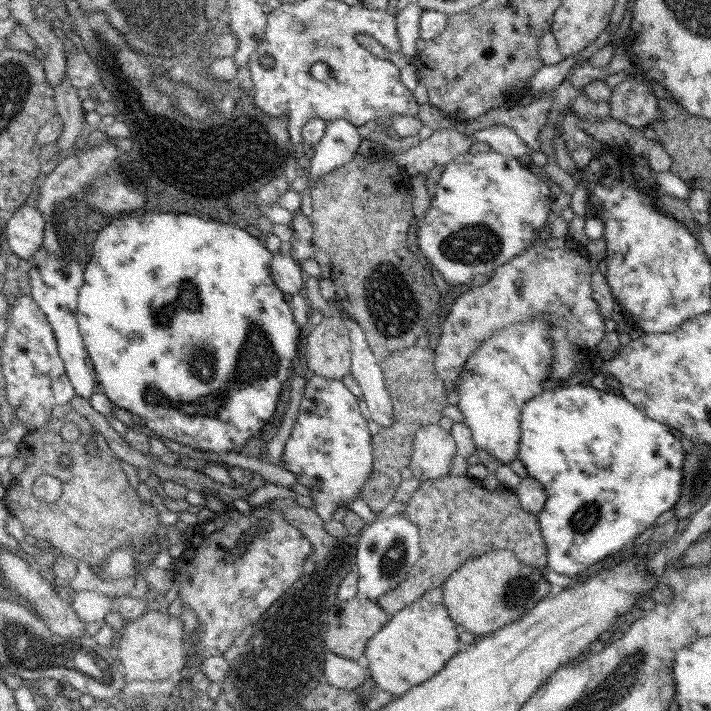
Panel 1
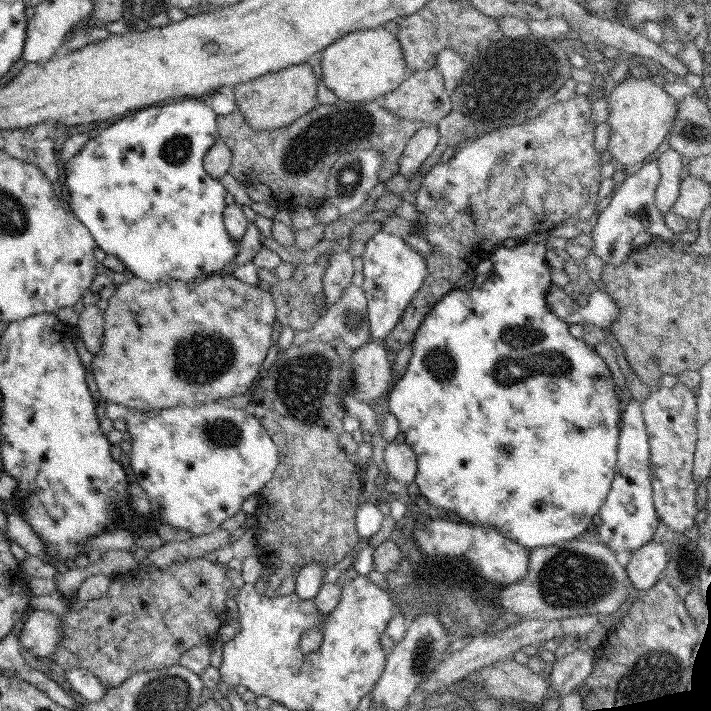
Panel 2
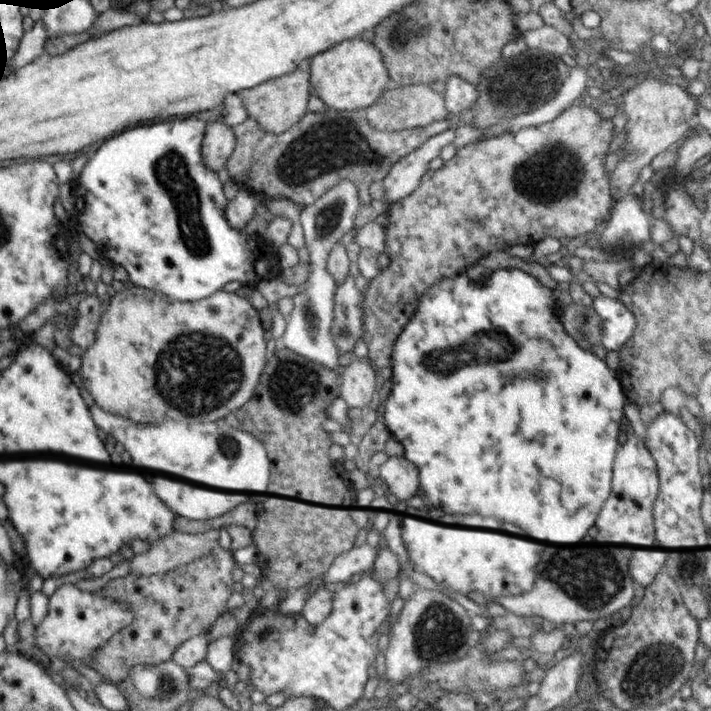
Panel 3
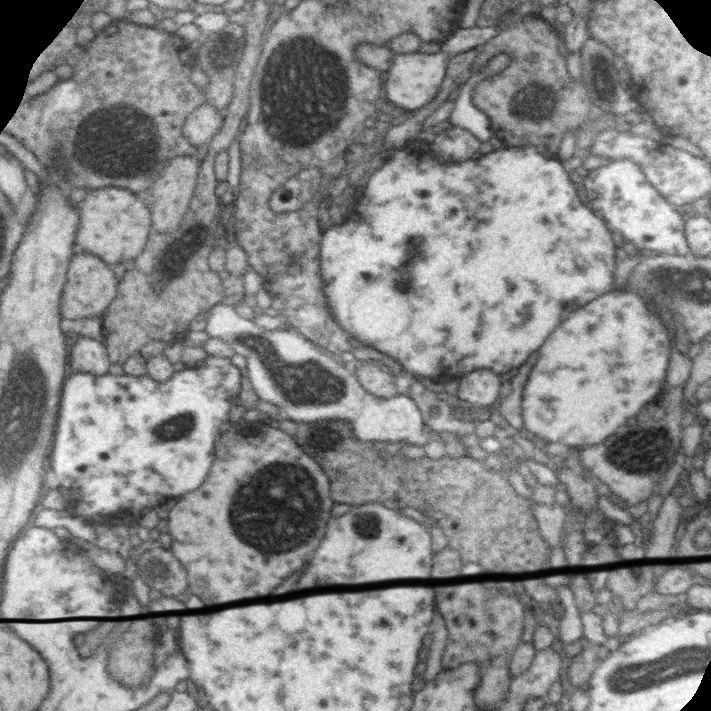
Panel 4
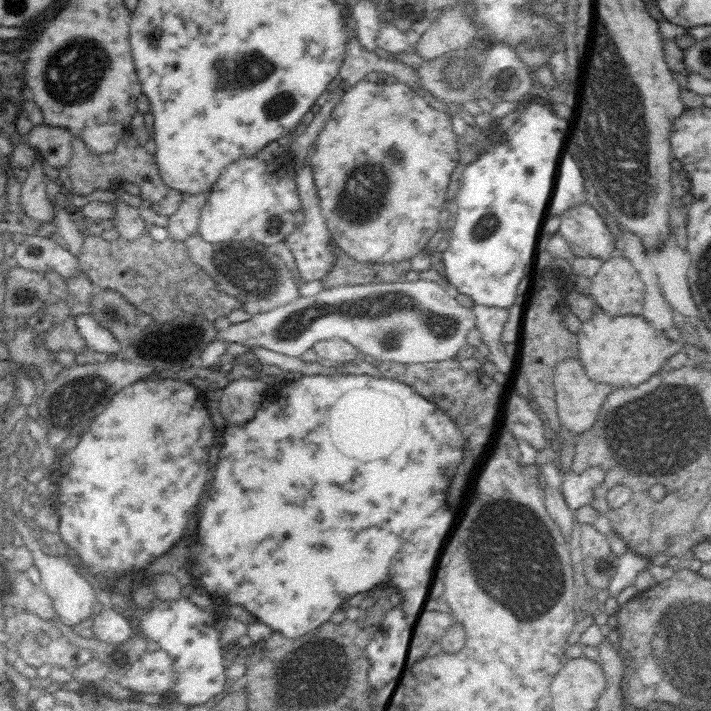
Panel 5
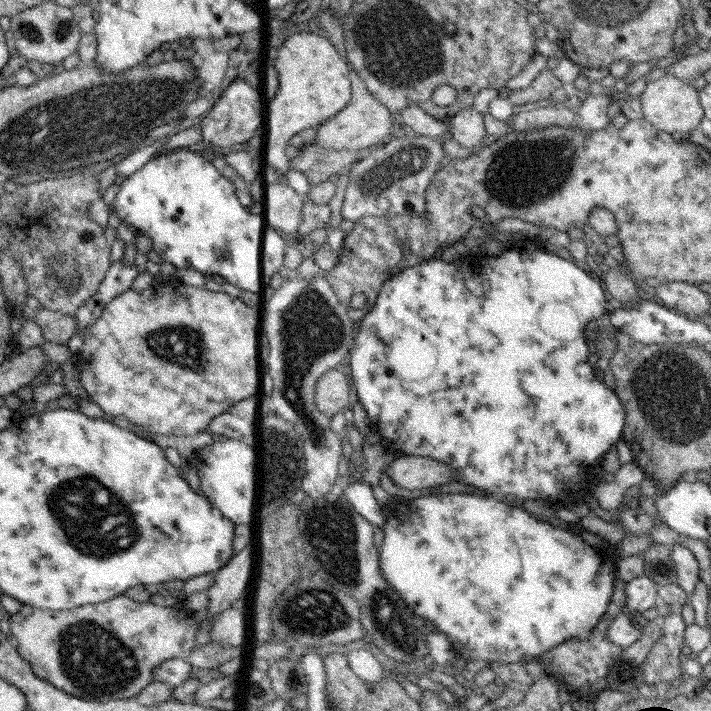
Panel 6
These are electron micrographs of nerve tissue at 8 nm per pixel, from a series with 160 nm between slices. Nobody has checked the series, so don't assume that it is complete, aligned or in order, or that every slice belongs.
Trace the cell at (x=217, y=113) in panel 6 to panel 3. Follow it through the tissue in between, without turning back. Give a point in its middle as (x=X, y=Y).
(x=219, y=143)

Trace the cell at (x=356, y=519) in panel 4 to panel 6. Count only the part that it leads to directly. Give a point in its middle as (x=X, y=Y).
(x=227, y=474)

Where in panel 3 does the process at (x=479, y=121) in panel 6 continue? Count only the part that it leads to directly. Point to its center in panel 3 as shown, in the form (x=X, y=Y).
(x=460, y=96)

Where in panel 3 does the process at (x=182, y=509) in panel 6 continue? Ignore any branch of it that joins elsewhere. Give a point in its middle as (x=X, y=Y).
(x=73, y=491)

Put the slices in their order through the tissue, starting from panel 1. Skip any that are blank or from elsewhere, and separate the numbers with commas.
1, 2, 3, 4, 5, 6

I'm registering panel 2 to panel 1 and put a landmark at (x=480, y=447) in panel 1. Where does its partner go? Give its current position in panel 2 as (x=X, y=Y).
(x=257, y=237)

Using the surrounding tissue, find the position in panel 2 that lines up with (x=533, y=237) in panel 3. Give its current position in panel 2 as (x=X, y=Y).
(x=534, y=230)

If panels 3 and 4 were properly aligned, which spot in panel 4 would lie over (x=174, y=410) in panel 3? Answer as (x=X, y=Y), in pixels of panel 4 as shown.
(x=294, y=544)

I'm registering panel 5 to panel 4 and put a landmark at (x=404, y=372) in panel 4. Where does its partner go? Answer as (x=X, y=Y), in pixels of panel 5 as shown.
(x=319, y=376)

